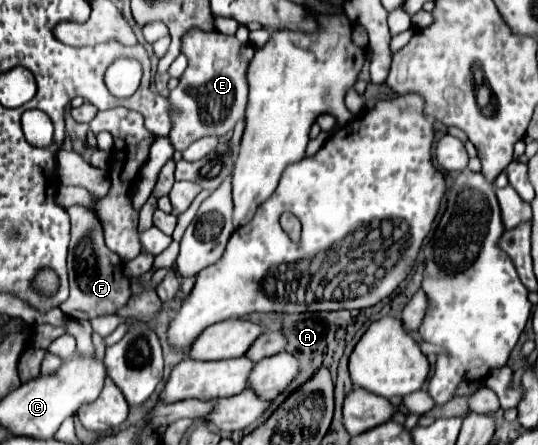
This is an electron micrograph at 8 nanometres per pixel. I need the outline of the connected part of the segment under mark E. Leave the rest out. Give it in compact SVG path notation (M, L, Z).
M190 29L182 37L182 55L190 59L204 57L204 65L188 65L180 75L180 83L170 91L168 103L172 107L172 131L170 139L176 151L184 151L190 143L216 135L222 137L234 129L234 125L244 119L246 109L246 67L254 55L254 45L240 43L234 35L224 35L220 31Z

